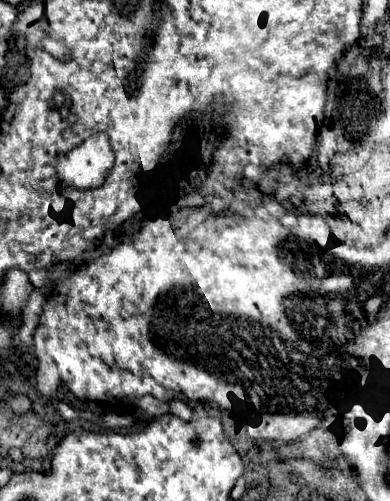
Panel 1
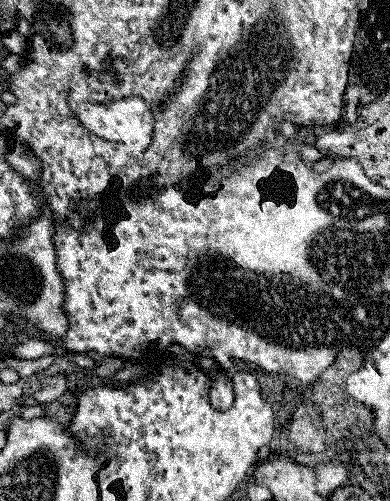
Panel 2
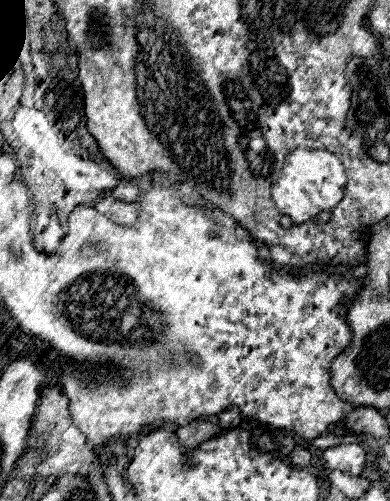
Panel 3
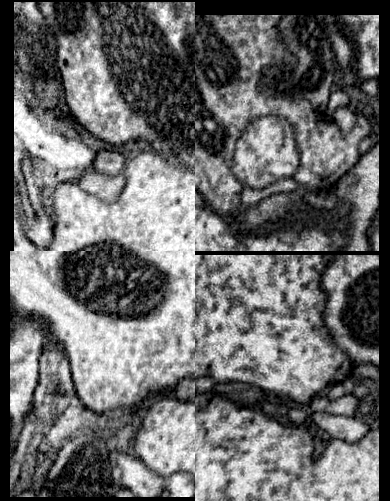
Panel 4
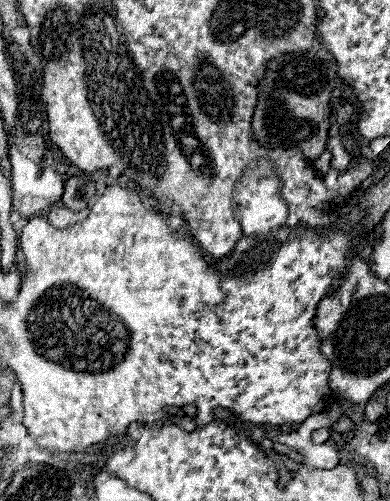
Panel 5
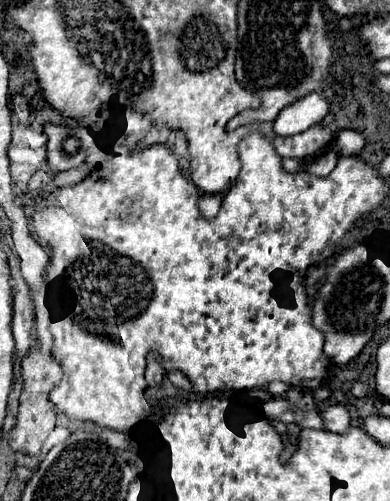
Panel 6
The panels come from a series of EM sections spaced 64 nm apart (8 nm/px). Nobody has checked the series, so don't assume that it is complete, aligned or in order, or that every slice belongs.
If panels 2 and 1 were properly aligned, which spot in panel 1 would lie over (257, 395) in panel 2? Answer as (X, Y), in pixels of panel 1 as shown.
(227, 436)

